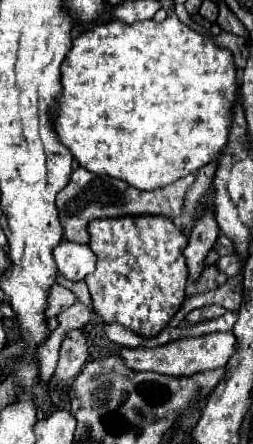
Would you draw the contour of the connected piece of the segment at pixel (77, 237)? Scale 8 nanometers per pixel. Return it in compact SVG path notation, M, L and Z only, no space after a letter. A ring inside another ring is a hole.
M79 167L73 171L67 187L57 195L57 209L63 225L63 237L75 243L89 243L87 225L93 219L125 217L125 215L165 215L171 219L181 217L185 195L193 183L195 183L195 175L187 175L177 183L171 183L169 187L157 191L141 191L121 179L111 179L109 175L93 175L85 167Z

